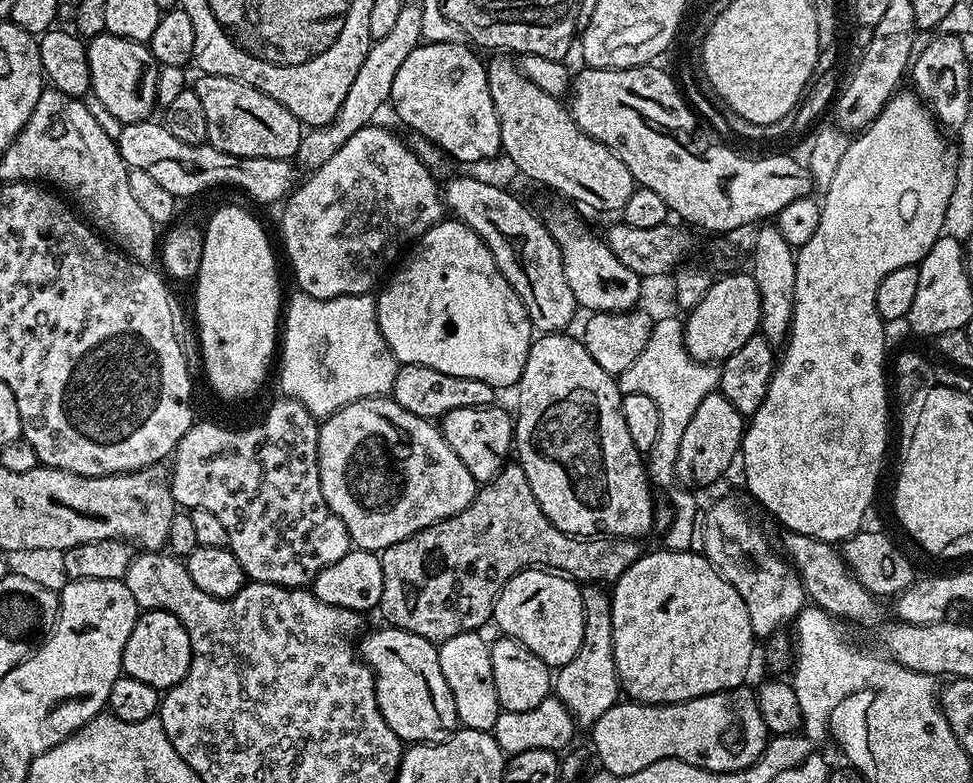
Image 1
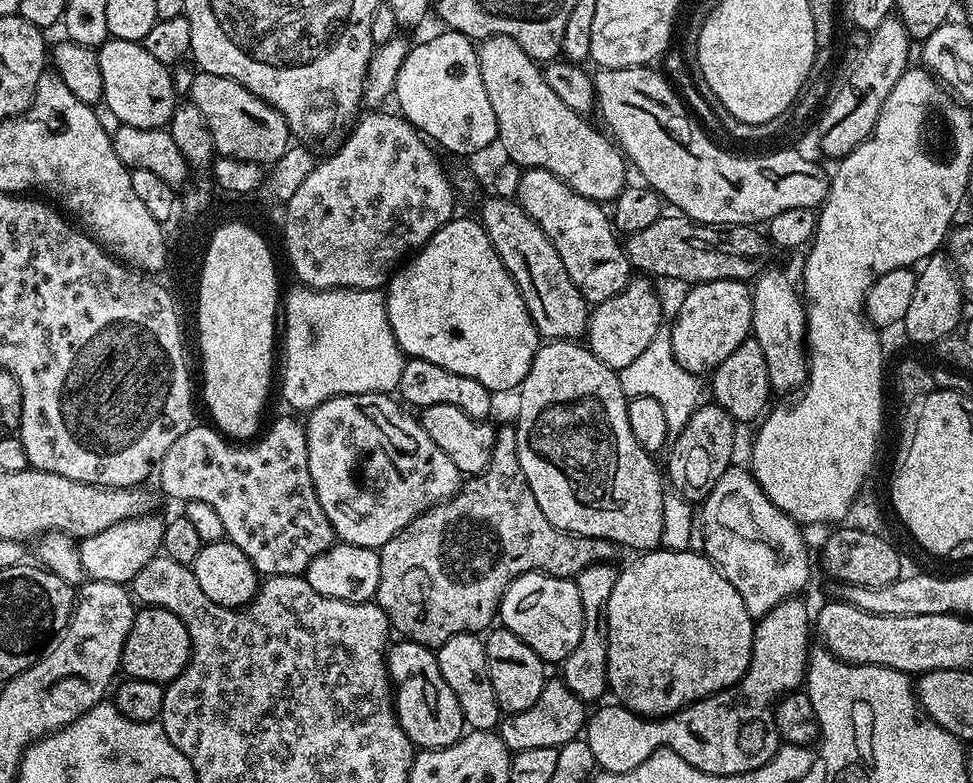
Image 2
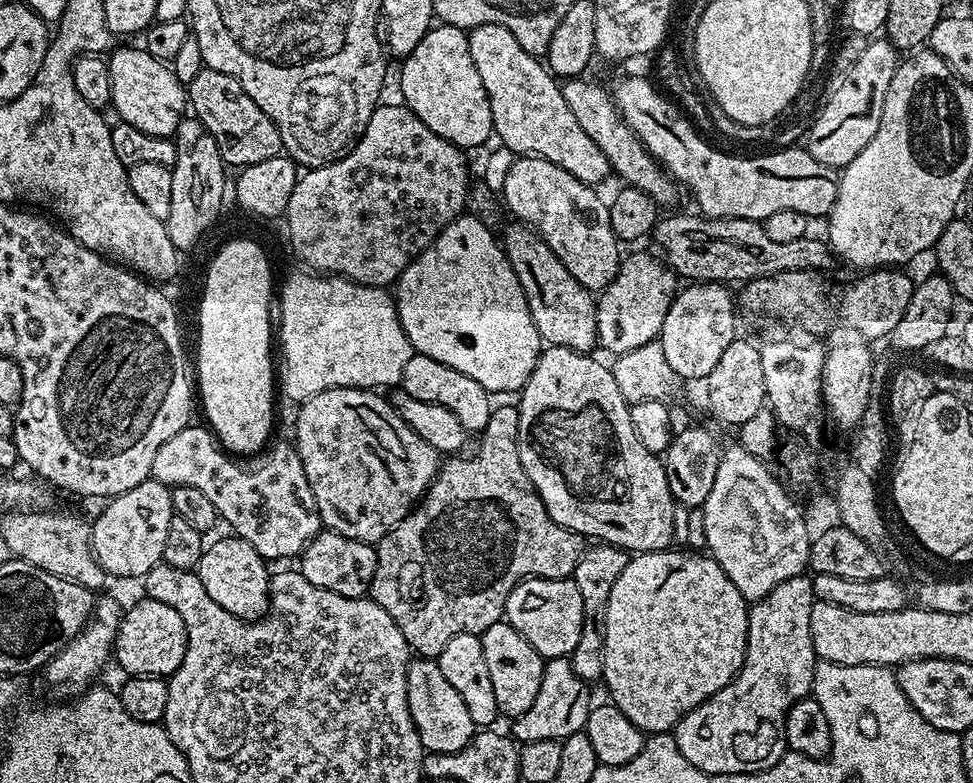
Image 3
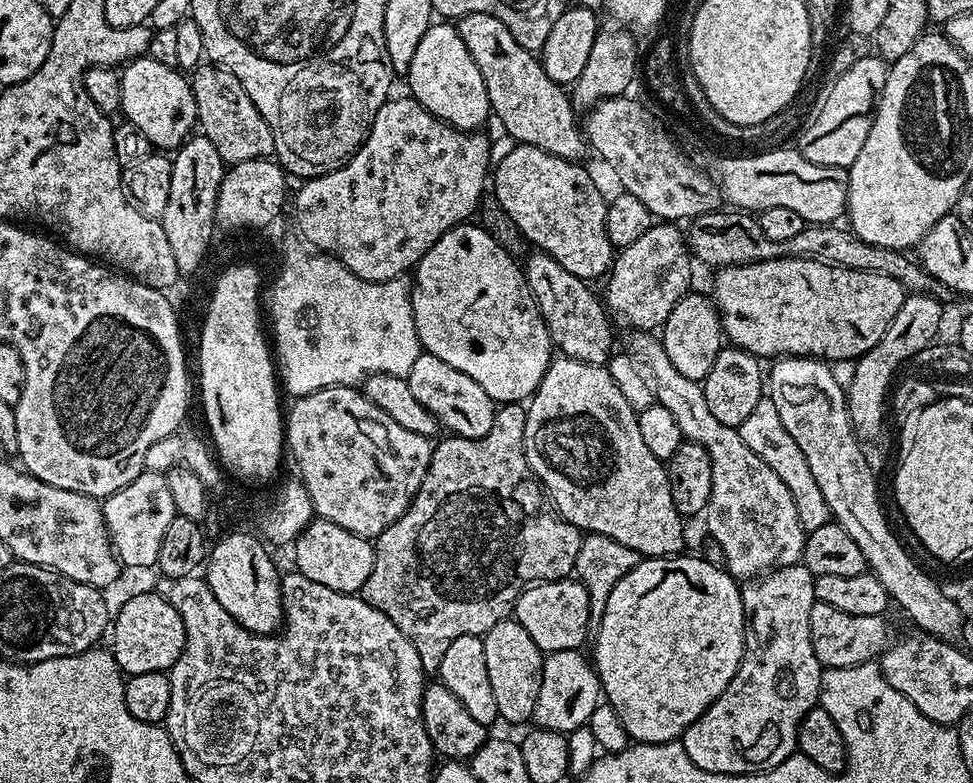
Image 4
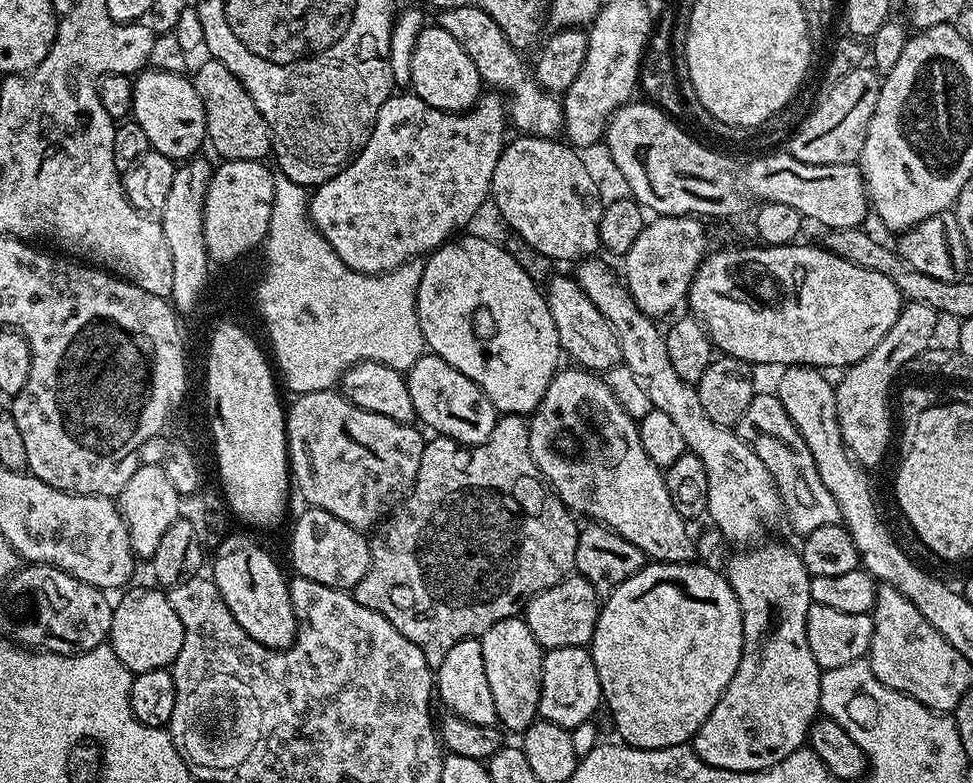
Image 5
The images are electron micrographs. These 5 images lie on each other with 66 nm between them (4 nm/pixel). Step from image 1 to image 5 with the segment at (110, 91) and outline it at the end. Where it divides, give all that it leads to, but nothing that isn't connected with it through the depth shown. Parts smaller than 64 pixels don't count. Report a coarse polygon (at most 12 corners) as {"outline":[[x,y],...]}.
{"outline":[[147,70],[132,116],[149,149],[191,160],[208,139],[187,75]]}

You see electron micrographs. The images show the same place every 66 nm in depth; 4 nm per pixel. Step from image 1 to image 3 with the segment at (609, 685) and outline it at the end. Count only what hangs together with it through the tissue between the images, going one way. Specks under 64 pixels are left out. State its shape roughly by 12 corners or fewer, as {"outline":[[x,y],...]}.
{"outline":[[596,542],[570,579],[582,594],[582,638],[570,659],[603,677],[606,606],[629,553]]}

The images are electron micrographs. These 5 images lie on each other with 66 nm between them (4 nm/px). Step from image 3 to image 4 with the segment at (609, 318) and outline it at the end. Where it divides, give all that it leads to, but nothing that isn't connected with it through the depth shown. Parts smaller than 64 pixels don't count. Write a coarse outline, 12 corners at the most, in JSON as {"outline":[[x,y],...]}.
{"outline":[[656,222],[615,253],[606,308],[656,330],[688,295],[693,257]]}

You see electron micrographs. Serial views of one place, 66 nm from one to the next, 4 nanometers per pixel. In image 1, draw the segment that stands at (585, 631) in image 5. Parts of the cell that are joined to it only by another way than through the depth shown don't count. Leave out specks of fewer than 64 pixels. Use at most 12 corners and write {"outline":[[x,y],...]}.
{"outline":[[519,572],[494,624],[559,670],[582,646],[581,585]]}

